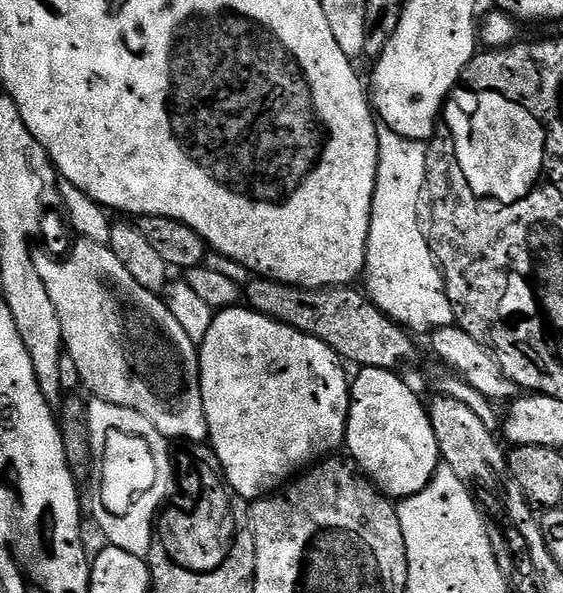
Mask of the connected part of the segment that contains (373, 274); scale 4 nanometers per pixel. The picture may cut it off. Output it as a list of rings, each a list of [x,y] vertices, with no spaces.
[[[383,124],[378,127],[377,142],[377,182],[365,252],[364,288],[370,300],[393,322],[424,336],[455,323],[446,280],[420,224],[420,198],[428,174],[427,145],[406,139]]]

